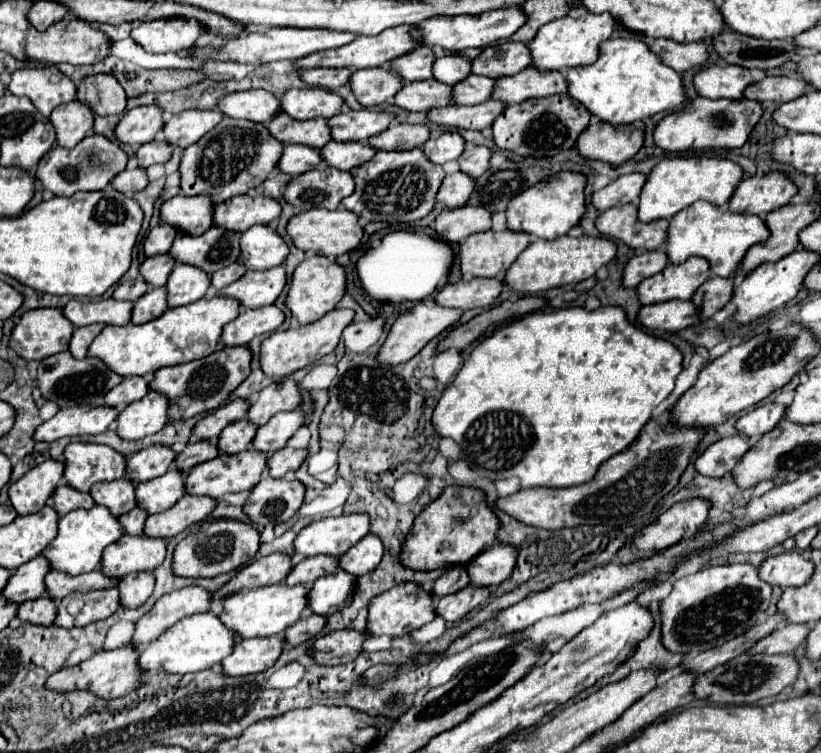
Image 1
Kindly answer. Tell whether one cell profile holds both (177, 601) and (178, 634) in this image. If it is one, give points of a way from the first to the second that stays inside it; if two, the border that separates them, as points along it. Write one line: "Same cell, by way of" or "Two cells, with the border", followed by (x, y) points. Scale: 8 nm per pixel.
Two cells, with the border (139, 653), (143, 652), (144, 648), (152, 640), (155, 640), (163, 631), (172, 627), (175, 623), (186, 619), (188, 616), (207, 612)

